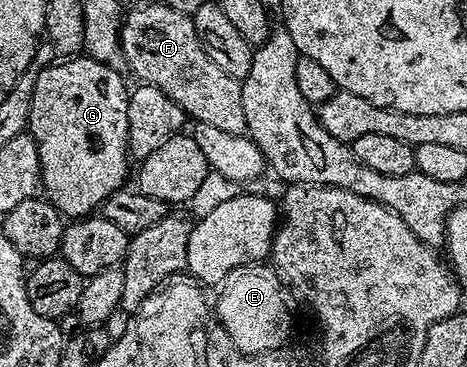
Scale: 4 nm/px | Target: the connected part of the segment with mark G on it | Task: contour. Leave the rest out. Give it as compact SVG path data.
M74 55L53 64L57 65L47 66L37 78L32 78L27 132L37 145L41 164L39 185L44 196L66 218L80 219L98 210L113 192L126 184L125 161L129 140L127 103L130 90L125 89L124 79L113 67L96 56Z

